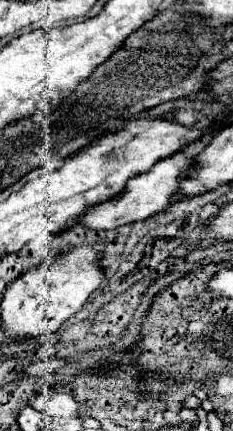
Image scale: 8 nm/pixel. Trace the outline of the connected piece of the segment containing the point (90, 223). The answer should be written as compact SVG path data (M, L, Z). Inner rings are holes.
M178 152L170 158L156 162L148 172L128 180L128 184L124 186L124 192L120 196L114 196L112 200L106 200L106 204L98 204L96 208L88 208L88 212L84 212L84 216L80 218L80 224L84 228L96 230L96 232L98 230L114 230L122 224L146 220L148 216L162 212L164 208L168 208L172 204L172 196L176 196L182 174L184 174L184 170L190 168L190 164L192 164L192 158L186 156L184 152Z

